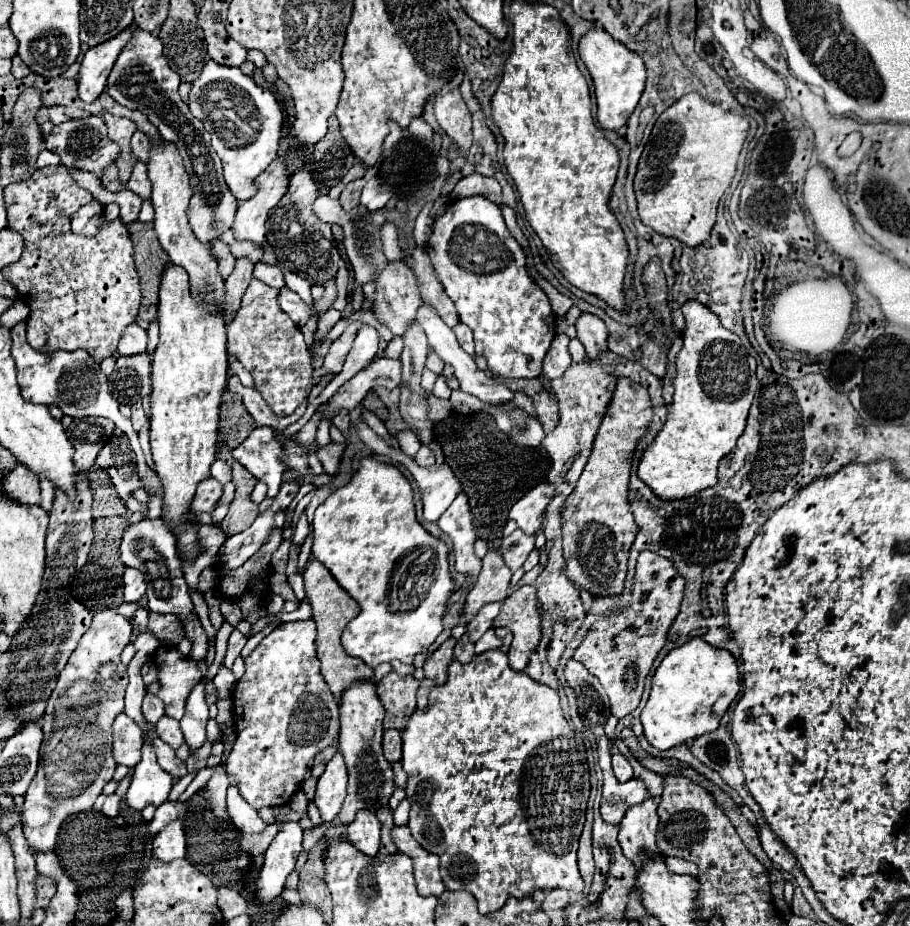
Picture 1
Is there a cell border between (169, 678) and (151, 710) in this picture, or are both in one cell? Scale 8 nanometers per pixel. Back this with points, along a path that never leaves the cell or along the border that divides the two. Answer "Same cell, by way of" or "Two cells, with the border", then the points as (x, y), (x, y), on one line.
Two cells, with the border (157, 696), (164, 703), (164, 714)

